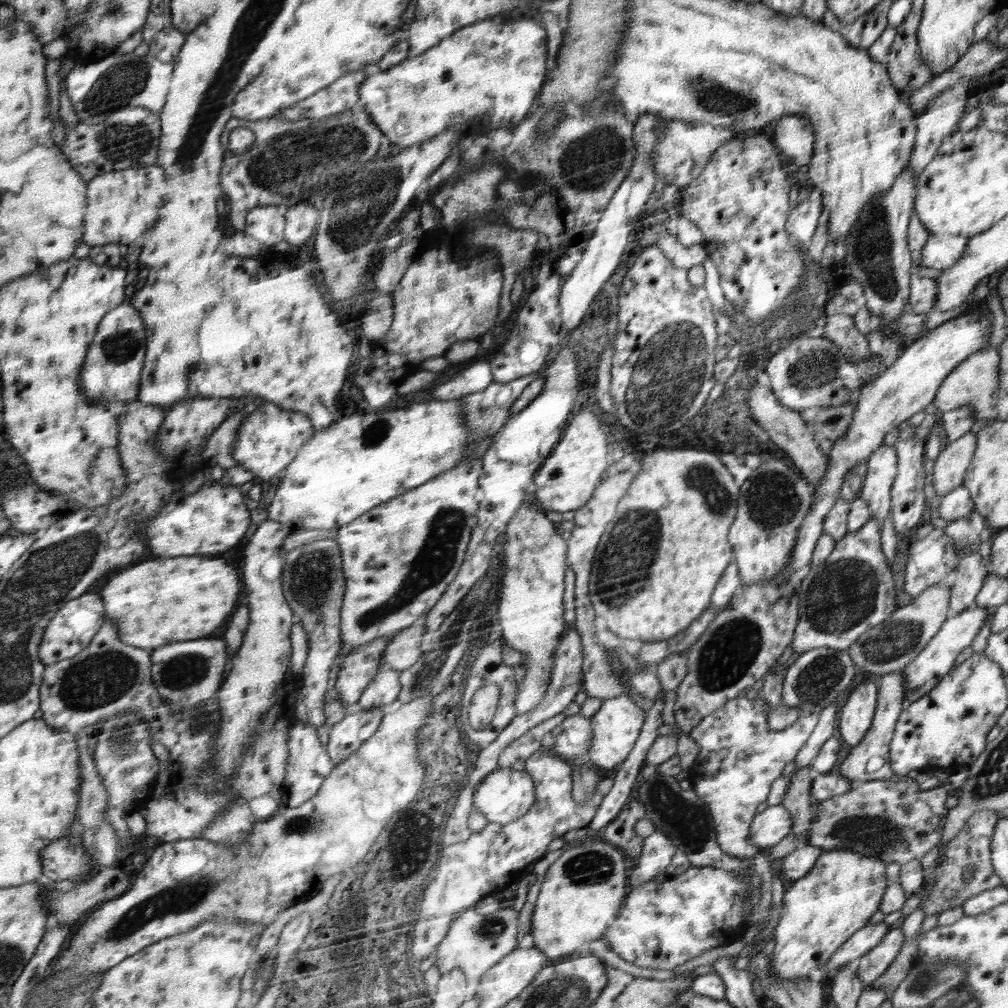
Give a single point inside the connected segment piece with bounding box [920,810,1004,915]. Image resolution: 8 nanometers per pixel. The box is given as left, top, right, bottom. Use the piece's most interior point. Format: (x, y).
(970, 850)

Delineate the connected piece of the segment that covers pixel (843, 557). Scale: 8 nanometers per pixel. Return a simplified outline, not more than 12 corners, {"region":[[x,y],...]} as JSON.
{"region":[[878,522],[800,588],[793,652],[845,651],[896,610]]}

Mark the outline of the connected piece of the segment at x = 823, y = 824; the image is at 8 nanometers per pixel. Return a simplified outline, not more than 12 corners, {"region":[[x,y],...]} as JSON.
{"region":[[856,783],[809,835],[900,865],[944,836],[946,790]]}

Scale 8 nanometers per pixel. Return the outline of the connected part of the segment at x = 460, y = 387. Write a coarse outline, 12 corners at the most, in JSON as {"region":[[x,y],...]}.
{"region":[[488,362],[472,363],[434,389],[432,398],[460,399],[493,383]]}

